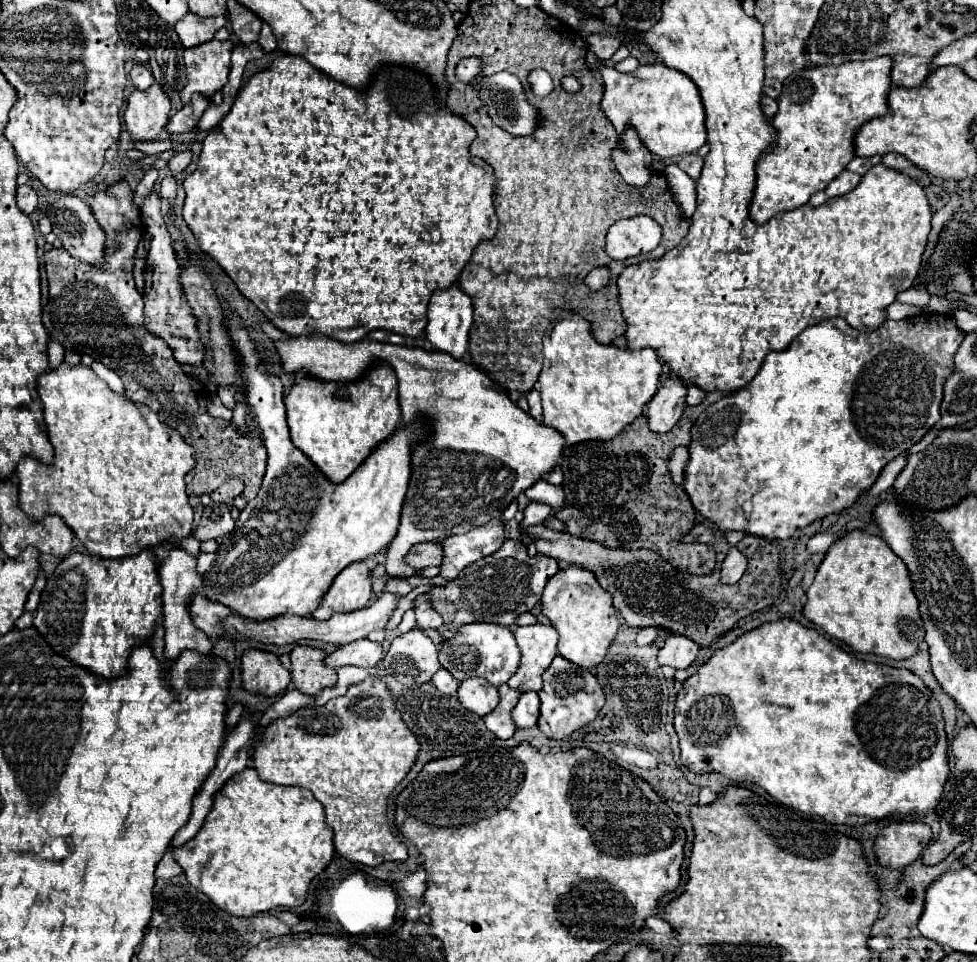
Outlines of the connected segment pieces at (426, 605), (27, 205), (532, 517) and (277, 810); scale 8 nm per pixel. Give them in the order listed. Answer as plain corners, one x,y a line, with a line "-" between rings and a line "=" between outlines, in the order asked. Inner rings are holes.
420,594
415,598
413,610
421,629
437,629
443,624
442,617
433,609
429,598
=
18,185
16,203
18,203
18,209
22,213
30,215
36,209
36,191
30,185
=
530,503
524,509
524,521
522,521
522,525
524,527
528,527
528,525
540,525
550,513
552,513
552,507
548,507
544,503
=
254,769
230,777
226,785
214,795
212,811
206,815
204,825
188,845
170,849
174,861
184,869
186,879
198,891
204,891
212,903
236,917
254,917
268,913
276,907
300,907
306,901
308,887
334,857
332,827
326,823
324,805
308,791
300,787
282,787
266,783

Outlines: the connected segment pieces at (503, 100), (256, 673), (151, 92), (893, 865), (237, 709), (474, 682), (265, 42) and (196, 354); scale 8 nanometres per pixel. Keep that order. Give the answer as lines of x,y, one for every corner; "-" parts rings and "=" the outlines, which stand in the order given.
500,71
500,73
494,73
494,75
480,75
476,79
476,87
478,87
478,95
484,103
484,107
488,109
488,115
490,119
502,127
504,131
508,131
510,135
530,135
536,127
538,127
538,111
534,105
528,103
526,99
526,93
522,89
522,83
516,75
508,73
508,71
=
250,649
242,657
242,687
250,693
276,697
290,685
290,671
282,667
276,655
=
160,83
148,87
148,91
130,93
124,111
124,121
128,133
134,139
154,141
162,133
168,117
170,117
170,99
162,91
=
900,821
880,829
874,851
880,865
888,869
902,869
922,857
932,839
930,825
922,821
=
234,704
232,708
228,711
225,718
225,723
227,727
235,727
242,718
242,713
244,708
241,704
=
470,677
470,679
462,681
460,689
458,689
458,699
468,711
472,711
480,717
494,711
494,707
500,703
498,689
480,677
=
262,25
262,33
260,33
260,47
262,47
262,51
264,53
270,53
270,51
274,51
276,49
276,39
274,39
274,35
272,35
272,29
270,29
270,25
=
152,189
142,207
142,221
146,223
148,233
152,235
152,243
150,243
150,251
146,257
146,287
144,287
144,315
146,315
146,327
148,331
152,331
154,335
160,335
168,347
174,353
174,359
180,365
202,365
204,359
204,345
200,341
200,333
196,329
196,317
192,315
192,309
188,307
182,283
180,283
180,267
178,267
178,259
174,253
174,241
168,233
168,227
164,223
164,217
160,213
160,197
158,193

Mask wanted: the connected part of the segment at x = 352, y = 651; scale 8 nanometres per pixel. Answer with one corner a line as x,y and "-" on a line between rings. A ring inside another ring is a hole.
358,639
358,641
352,641
352,643
338,647
332,655
328,655
324,659
324,663
330,669
340,669
346,665
370,669
370,667
376,667
382,657
384,657
382,645
372,643
370,639

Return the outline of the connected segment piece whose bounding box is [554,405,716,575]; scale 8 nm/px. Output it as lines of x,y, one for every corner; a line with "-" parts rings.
700,405
694,409
688,407
674,429
664,435
652,433
648,429
648,419
642,415
612,441
586,441
566,447
560,459
566,501
564,509
554,511
554,517
564,523
566,533
584,535
586,531
588,541
612,549
646,547
660,553
680,571
692,575
710,573
716,564
713,547
680,543
680,539
694,527
696,511
684,489
676,485
668,473
668,457
674,447
690,445
690,429
698,413

